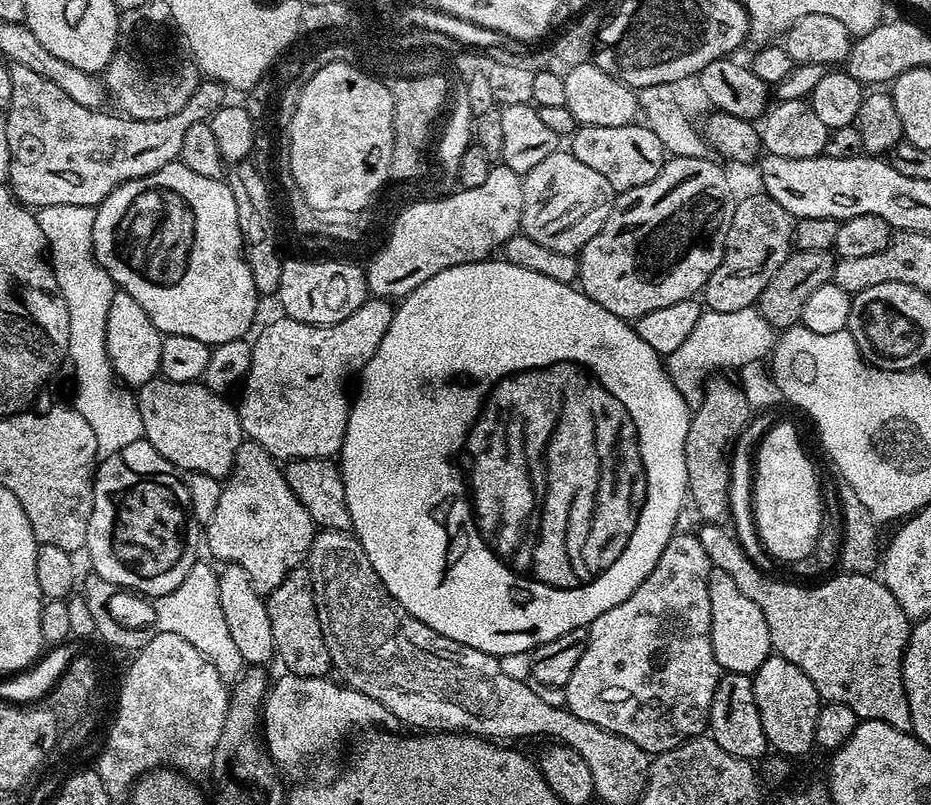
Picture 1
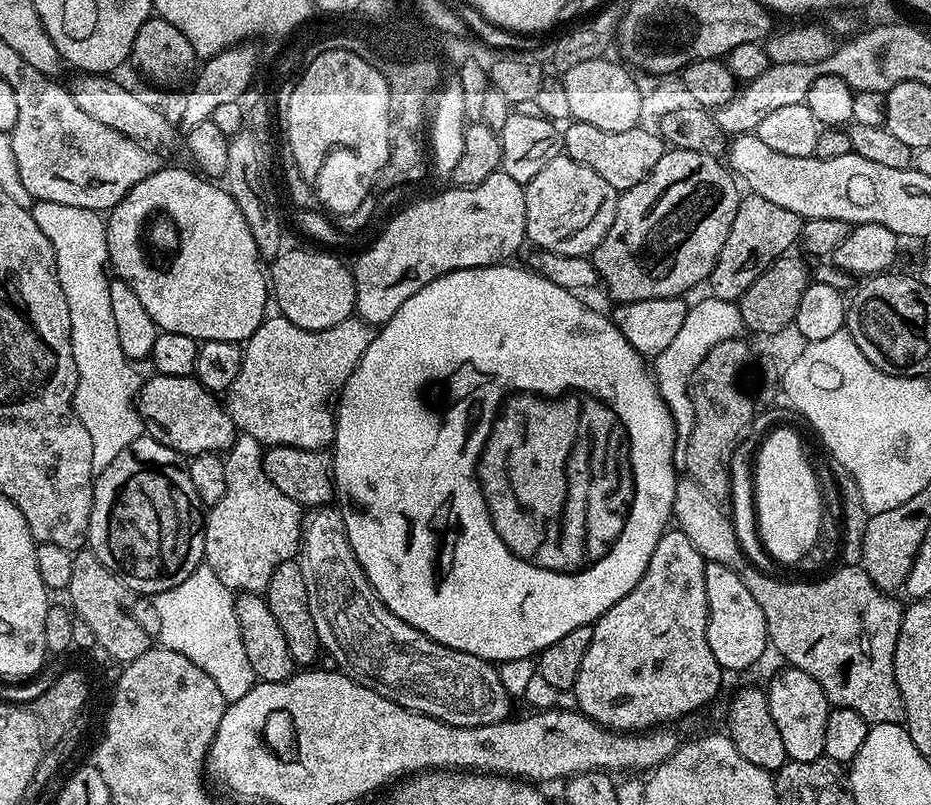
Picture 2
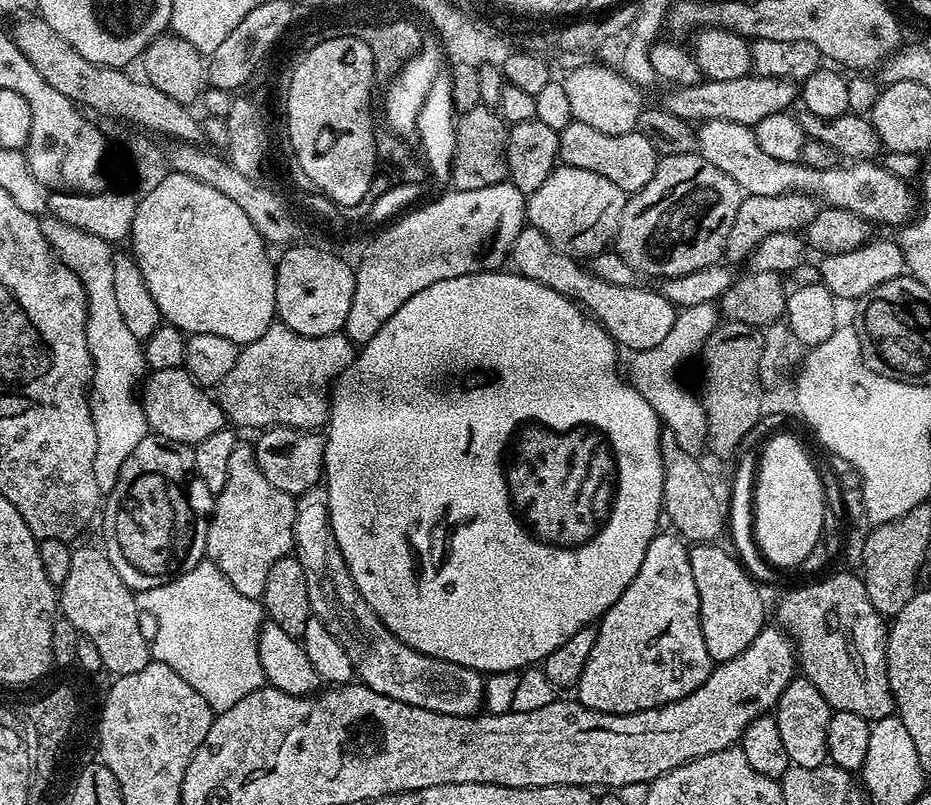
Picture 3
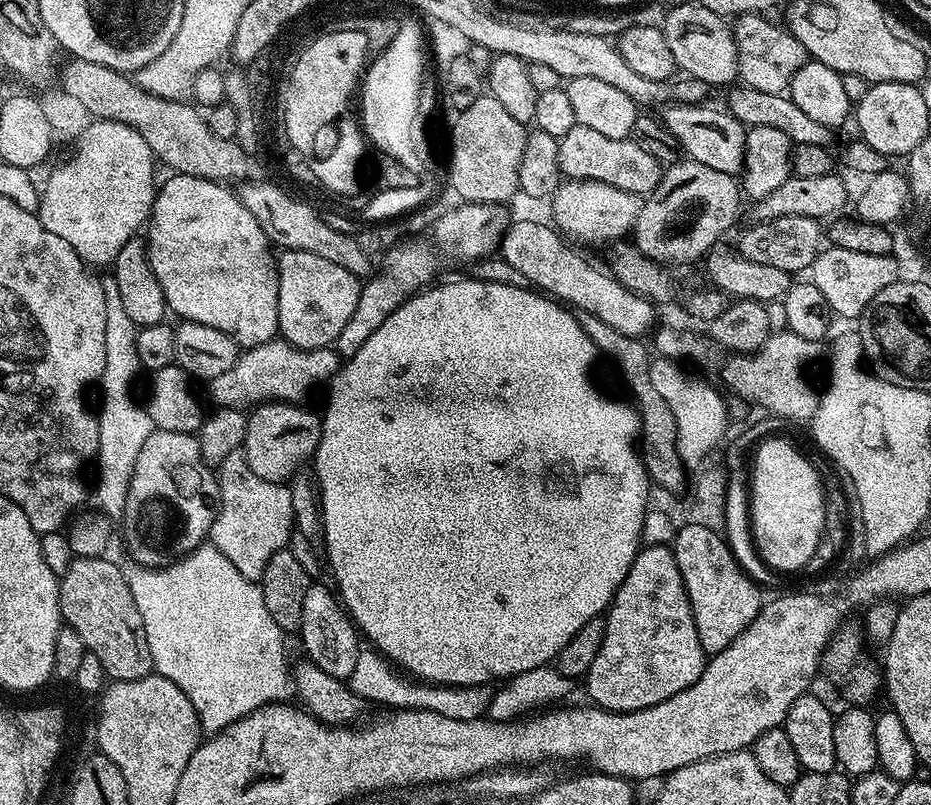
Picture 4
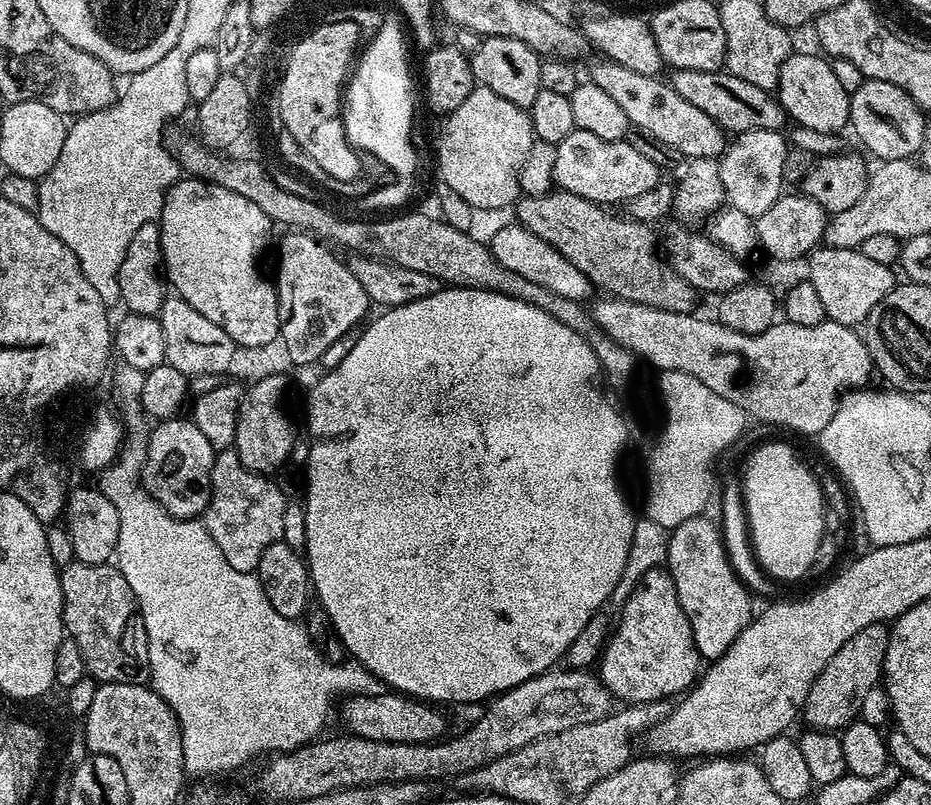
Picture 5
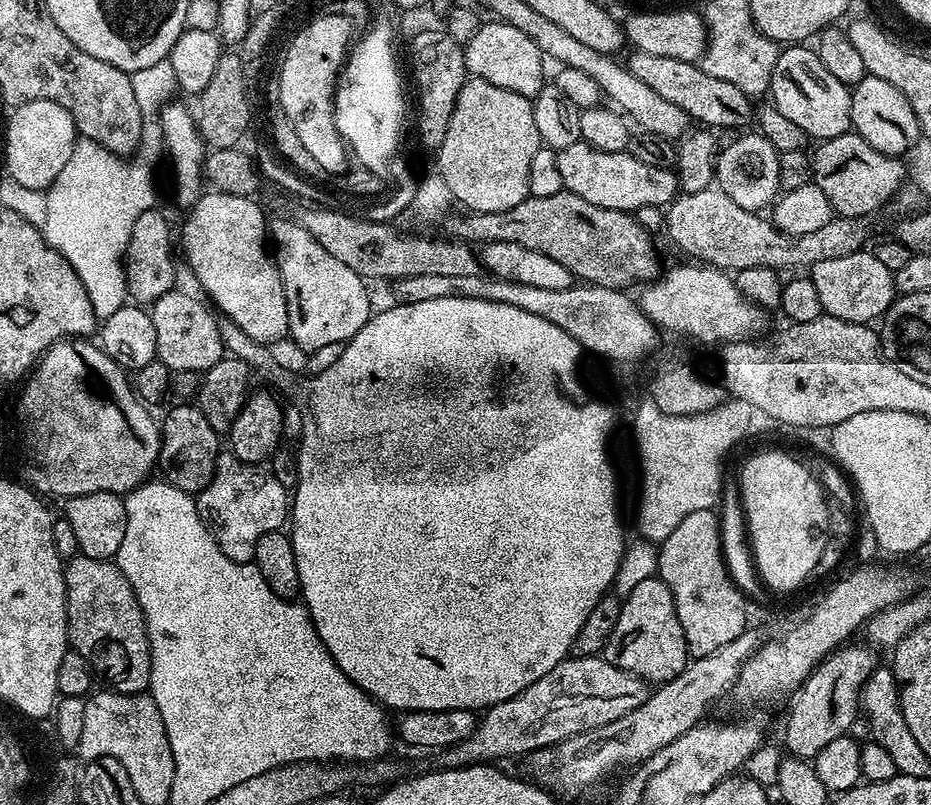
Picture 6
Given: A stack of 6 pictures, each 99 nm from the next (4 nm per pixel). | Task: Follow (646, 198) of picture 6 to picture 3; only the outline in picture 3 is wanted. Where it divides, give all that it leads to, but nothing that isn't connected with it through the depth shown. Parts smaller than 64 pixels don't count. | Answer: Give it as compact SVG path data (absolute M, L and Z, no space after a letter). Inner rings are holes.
M570 121L560 132L559 163L563 166L574 166L578 170L590 170L609 182L614 182L623 192L634 193L642 190L650 178L654 178L654 170L658 163L658 153L641 132L626 134L602 134L602 130L594 130L594 126L586 126L586 122Z

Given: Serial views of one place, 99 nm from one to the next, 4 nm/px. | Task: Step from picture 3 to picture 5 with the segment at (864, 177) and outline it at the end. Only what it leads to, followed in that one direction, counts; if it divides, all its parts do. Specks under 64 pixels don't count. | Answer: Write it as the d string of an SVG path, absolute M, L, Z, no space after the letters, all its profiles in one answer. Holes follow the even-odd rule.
M600 58L597 61L592 68L591 83L606 90L606 95L618 102L618 107L626 113L632 128L659 138L661 142L666 142L666 146L674 146L674 150L678 150L681 157L688 160L716 160L724 155L724 129L714 122L714 118L698 110L691 102L686 102L686 98L678 98L671 83L664 81L663 84L659 75L647 76L626 70L626 66L618 66L618 62L613 60Z

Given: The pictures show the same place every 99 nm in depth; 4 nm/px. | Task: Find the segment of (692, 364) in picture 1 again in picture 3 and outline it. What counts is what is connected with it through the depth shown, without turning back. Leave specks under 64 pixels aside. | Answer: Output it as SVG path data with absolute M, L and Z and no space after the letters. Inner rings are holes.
M703 304L679 309L674 318L674 326L670 334L666 334L663 342L645 352L635 353L632 359L631 387L640 393L640 397L656 412L656 417L663 427L669 428L678 438L682 450L699 457L700 451L708 444L708 427L706 414L699 402L694 402L694 396L688 393L688 384L684 381L684 371L692 359L699 357L704 351L704 343L710 334L721 323L722 316L716 304Z

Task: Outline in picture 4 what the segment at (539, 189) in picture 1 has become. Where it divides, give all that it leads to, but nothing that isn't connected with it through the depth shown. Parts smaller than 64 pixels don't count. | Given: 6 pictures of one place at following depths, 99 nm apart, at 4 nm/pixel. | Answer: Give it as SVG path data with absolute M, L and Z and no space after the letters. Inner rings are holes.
M565 179L550 197L551 223L565 240L573 245L604 244L619 241L633 231L641 201L626 190L606 186L593 180Z

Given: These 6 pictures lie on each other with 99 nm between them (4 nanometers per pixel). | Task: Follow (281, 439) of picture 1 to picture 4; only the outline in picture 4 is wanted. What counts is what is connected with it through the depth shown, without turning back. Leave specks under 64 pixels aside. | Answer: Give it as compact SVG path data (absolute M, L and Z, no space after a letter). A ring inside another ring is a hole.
M277 338L245 348L237 355L234 366L226 374L207 381L208 396L216 408L251 409L265 402L303 405L316 387L327 385L342 363L335 347L296 348L283 338Z

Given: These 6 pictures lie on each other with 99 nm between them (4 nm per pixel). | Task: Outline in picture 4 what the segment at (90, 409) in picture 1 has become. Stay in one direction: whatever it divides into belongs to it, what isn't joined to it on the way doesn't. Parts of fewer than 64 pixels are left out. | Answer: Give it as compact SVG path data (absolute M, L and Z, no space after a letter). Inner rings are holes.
M108 274L100 281L102 290L106 294L106 370L102 370L98 381L100 388L100 408L98 407L98 419L100 422L100 445L94 457L96 463L96 504L100 510L113 508L116 514L123 513L126 494L130 490L130 478L134 474L134 462L138 462L138 450L142 450L142 442L150 438L154 430L154 425L147 407L136 405L136 400L132 397L132 383L136 380L136 375L142 372L136 353L136 324L130 322L126 315L126 309L122 306L122 297L118 294L118 282L112 275Z

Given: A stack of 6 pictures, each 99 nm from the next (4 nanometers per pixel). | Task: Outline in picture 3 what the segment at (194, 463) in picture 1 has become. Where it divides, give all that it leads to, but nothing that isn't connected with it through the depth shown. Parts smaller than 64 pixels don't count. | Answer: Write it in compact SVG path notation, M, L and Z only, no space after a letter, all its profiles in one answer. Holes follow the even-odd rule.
M185 368L149 371L142 384L142 407L149 429L164 440L195 446L202 438L225 427L226 417L219 403L207 396L205 389Z

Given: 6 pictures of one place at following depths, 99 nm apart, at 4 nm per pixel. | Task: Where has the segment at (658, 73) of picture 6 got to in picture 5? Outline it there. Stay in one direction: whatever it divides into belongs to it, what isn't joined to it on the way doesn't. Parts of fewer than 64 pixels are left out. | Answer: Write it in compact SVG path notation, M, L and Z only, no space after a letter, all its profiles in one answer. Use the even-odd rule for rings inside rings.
M677 68L671 75L670 83L678 98L686 98L686 102L691 102L698 110L714 118L725 133L735 134L746 130L779 132L785 127L786 113L773 93L762 90L762 86L753 86L751 82L742 82L742 78L734 78L734 74L727 70L707 72Z

